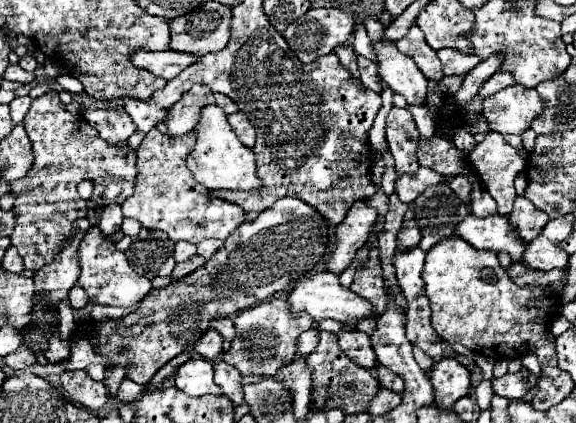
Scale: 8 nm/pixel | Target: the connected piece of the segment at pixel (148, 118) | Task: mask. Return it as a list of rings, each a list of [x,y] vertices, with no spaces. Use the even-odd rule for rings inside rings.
[[[132,101],[128,103],[128,107],[124,107],[128,111],[128,115],[132,117],[132,121],[136,123],[136,131],[138,133],[148,133],[158,121],[166,119],[168,109],[160,109],[154,103],[148,101]]]

